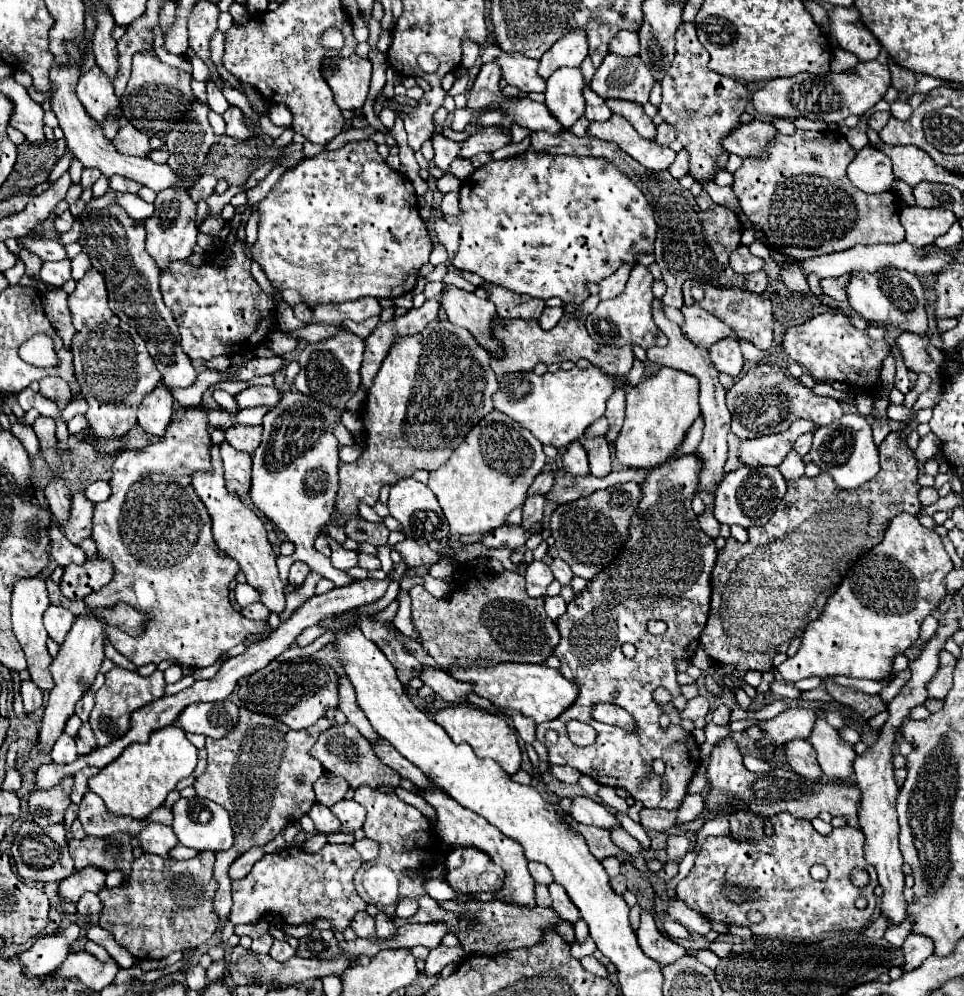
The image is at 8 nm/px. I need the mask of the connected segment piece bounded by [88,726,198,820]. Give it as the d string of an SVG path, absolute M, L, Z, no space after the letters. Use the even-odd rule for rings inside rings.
M166 726L162 730L152 732L146 744L130 744L116 762L102 768L96 776L88 780L88 786L94 794L98 794L106 808L116 816L132 816L136 820L146 818L152 810L162 806L168 792L176 788L176 784L190 776L196 768L198 750L186 738L186 732L178 726Z

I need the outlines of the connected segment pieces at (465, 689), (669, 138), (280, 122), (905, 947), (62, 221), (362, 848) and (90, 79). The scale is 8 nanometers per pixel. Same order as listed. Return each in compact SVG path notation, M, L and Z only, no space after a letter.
M424 666L420 680L430 686L438 696L442 696L442 700L452 702L452 704L466 704L468 702L468 692L474 690L474 684L468 682L458 682L454 680L448 672L432 668L432 666Z
M660 124L658 126L658 134L656 134L656 142L660 144L660 146L669 146L671 142L673 142L676 138L676 130L672 130L670 126L666 126L666 124Z
M272 104L272 106L270 106L270 120L272 120L276 126L286 128L286 126L292 124L292 114L290 114L290 110L288 110L288 107L284 104Z
M910 934L906 938L906 942L902 944L902 954L904 954L904 966L902 972L910 972L914 968L918 968L932 952L934 944L930 944L930 940L922 938L922 936L914 936Z
M66 210L64 214L56 216L56 220L54 220L54 226L56 226L58 234L64 234L64 232L68 232L68 230L72 228L72 222L74 222L74 216L70 214L70 210Z
M370 838L356 840L356 842L354 842L354 848L358 850L358 854L362 856L364 862L372 862L372 860L378 856L378 846L376 846L376 842L370 840Z
M98 66L80 76L76 94L94 122L104 124L110 116L114 120L120 118L120 100L114 94L114 86L110 84L110 80L106 80L106 76L98 72Z

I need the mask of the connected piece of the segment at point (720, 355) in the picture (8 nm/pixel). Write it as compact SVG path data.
M728 336L724 340L718 340L714 346L710 346L710 358L718 372L738 376L742 372L744 356L740 350L740 342L734 336Z

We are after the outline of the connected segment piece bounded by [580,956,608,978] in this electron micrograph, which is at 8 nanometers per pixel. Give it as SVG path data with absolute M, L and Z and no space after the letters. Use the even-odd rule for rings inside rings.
M586 956L586 958L582 958L580 960L580 964L582 964L582 968L584 970L588 970L588 972L592 972L592 974L598 974L598 976L608 976L608 972L606 972L606 966L602 966L594 956Z

